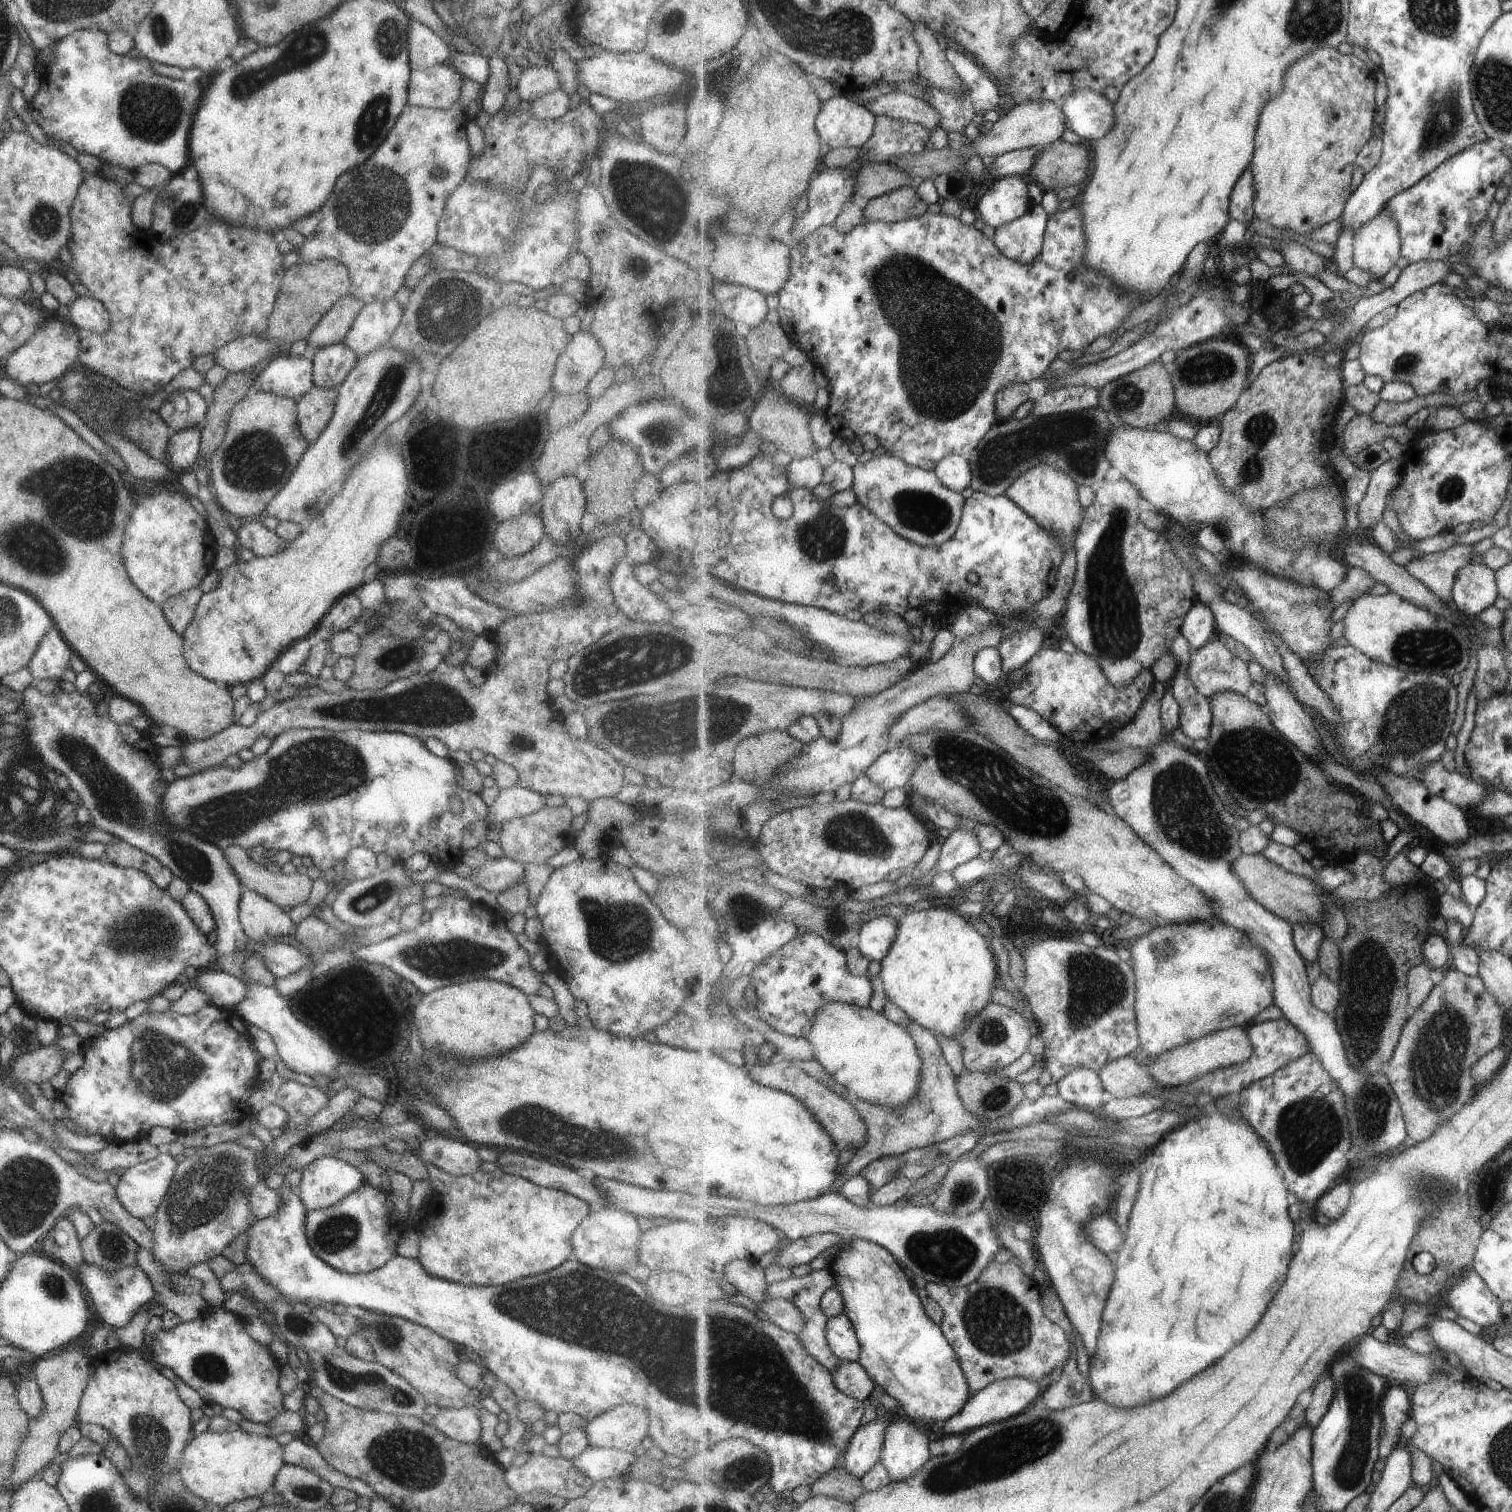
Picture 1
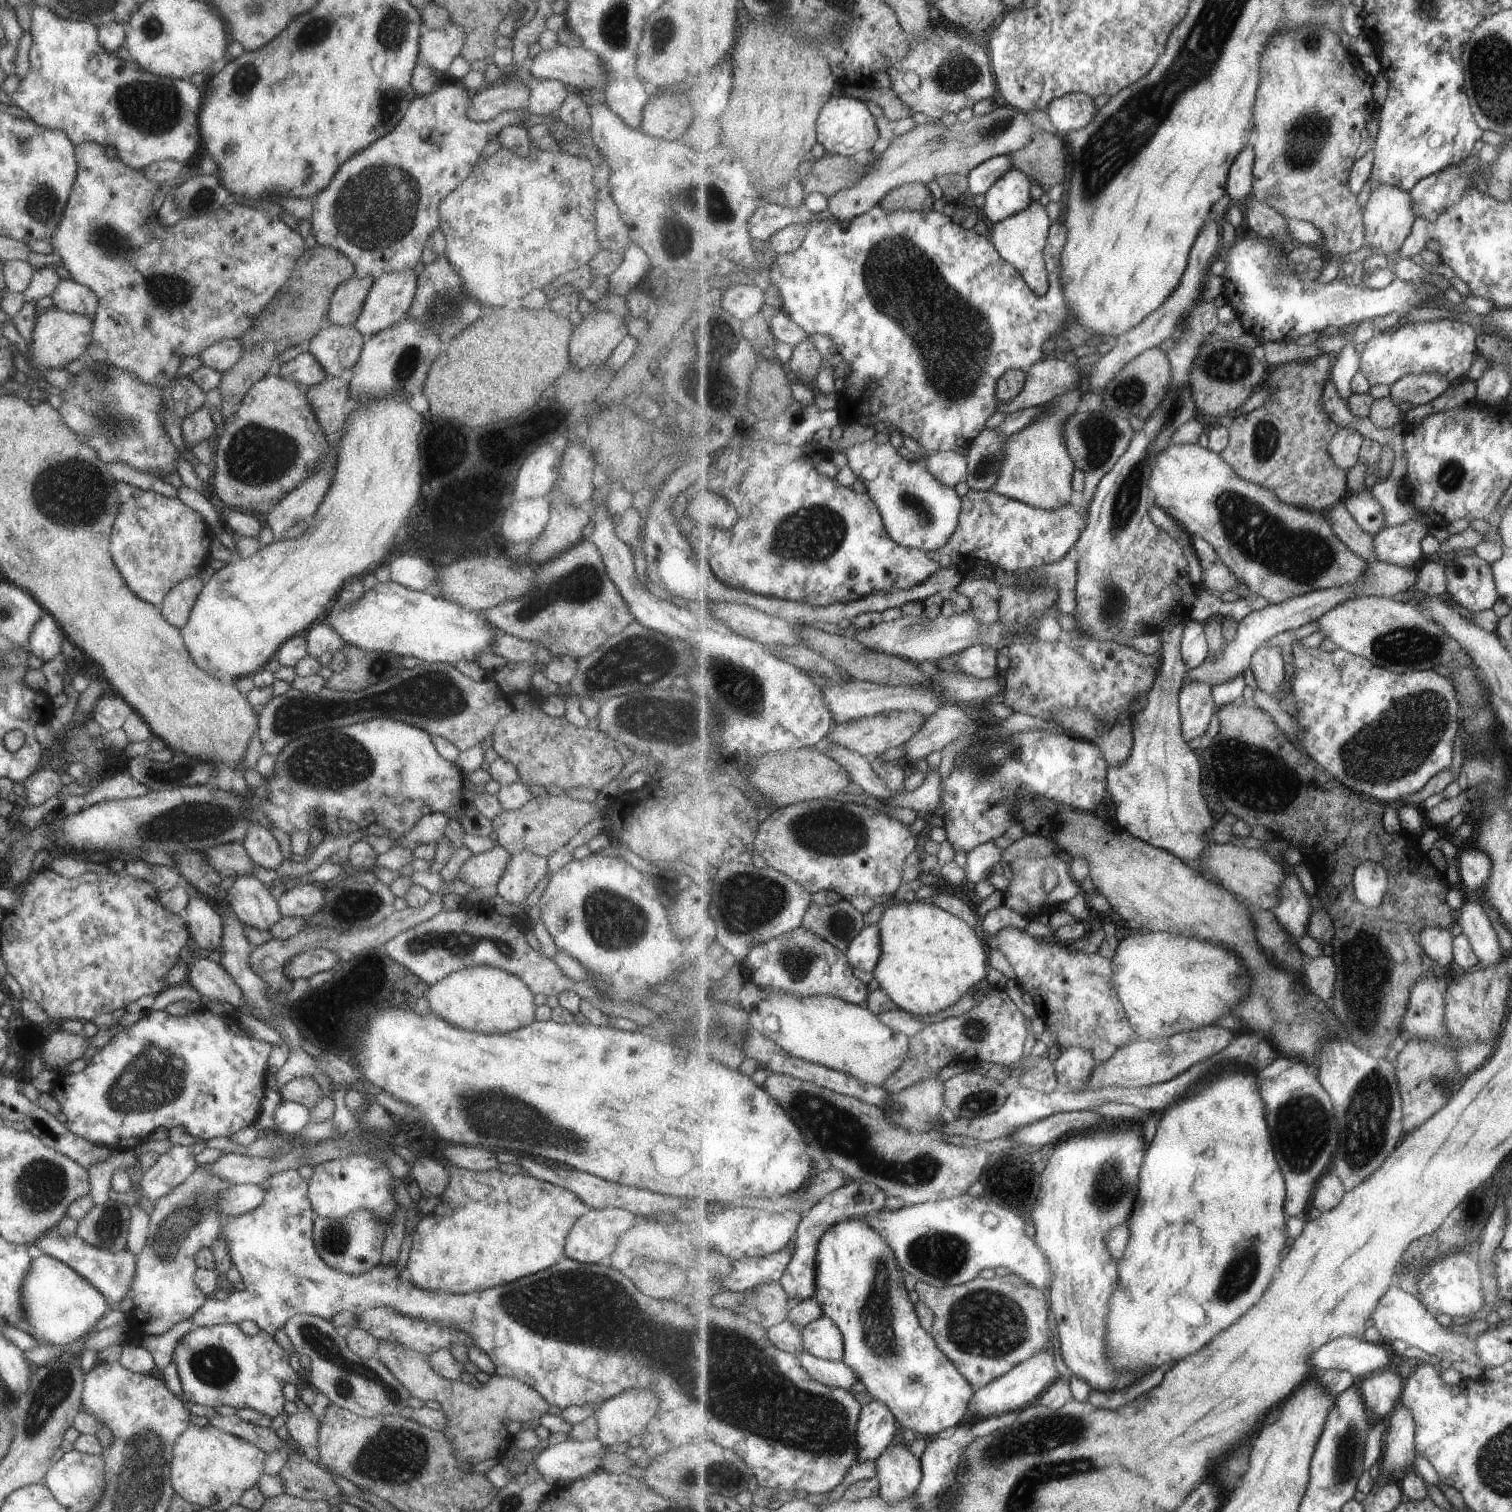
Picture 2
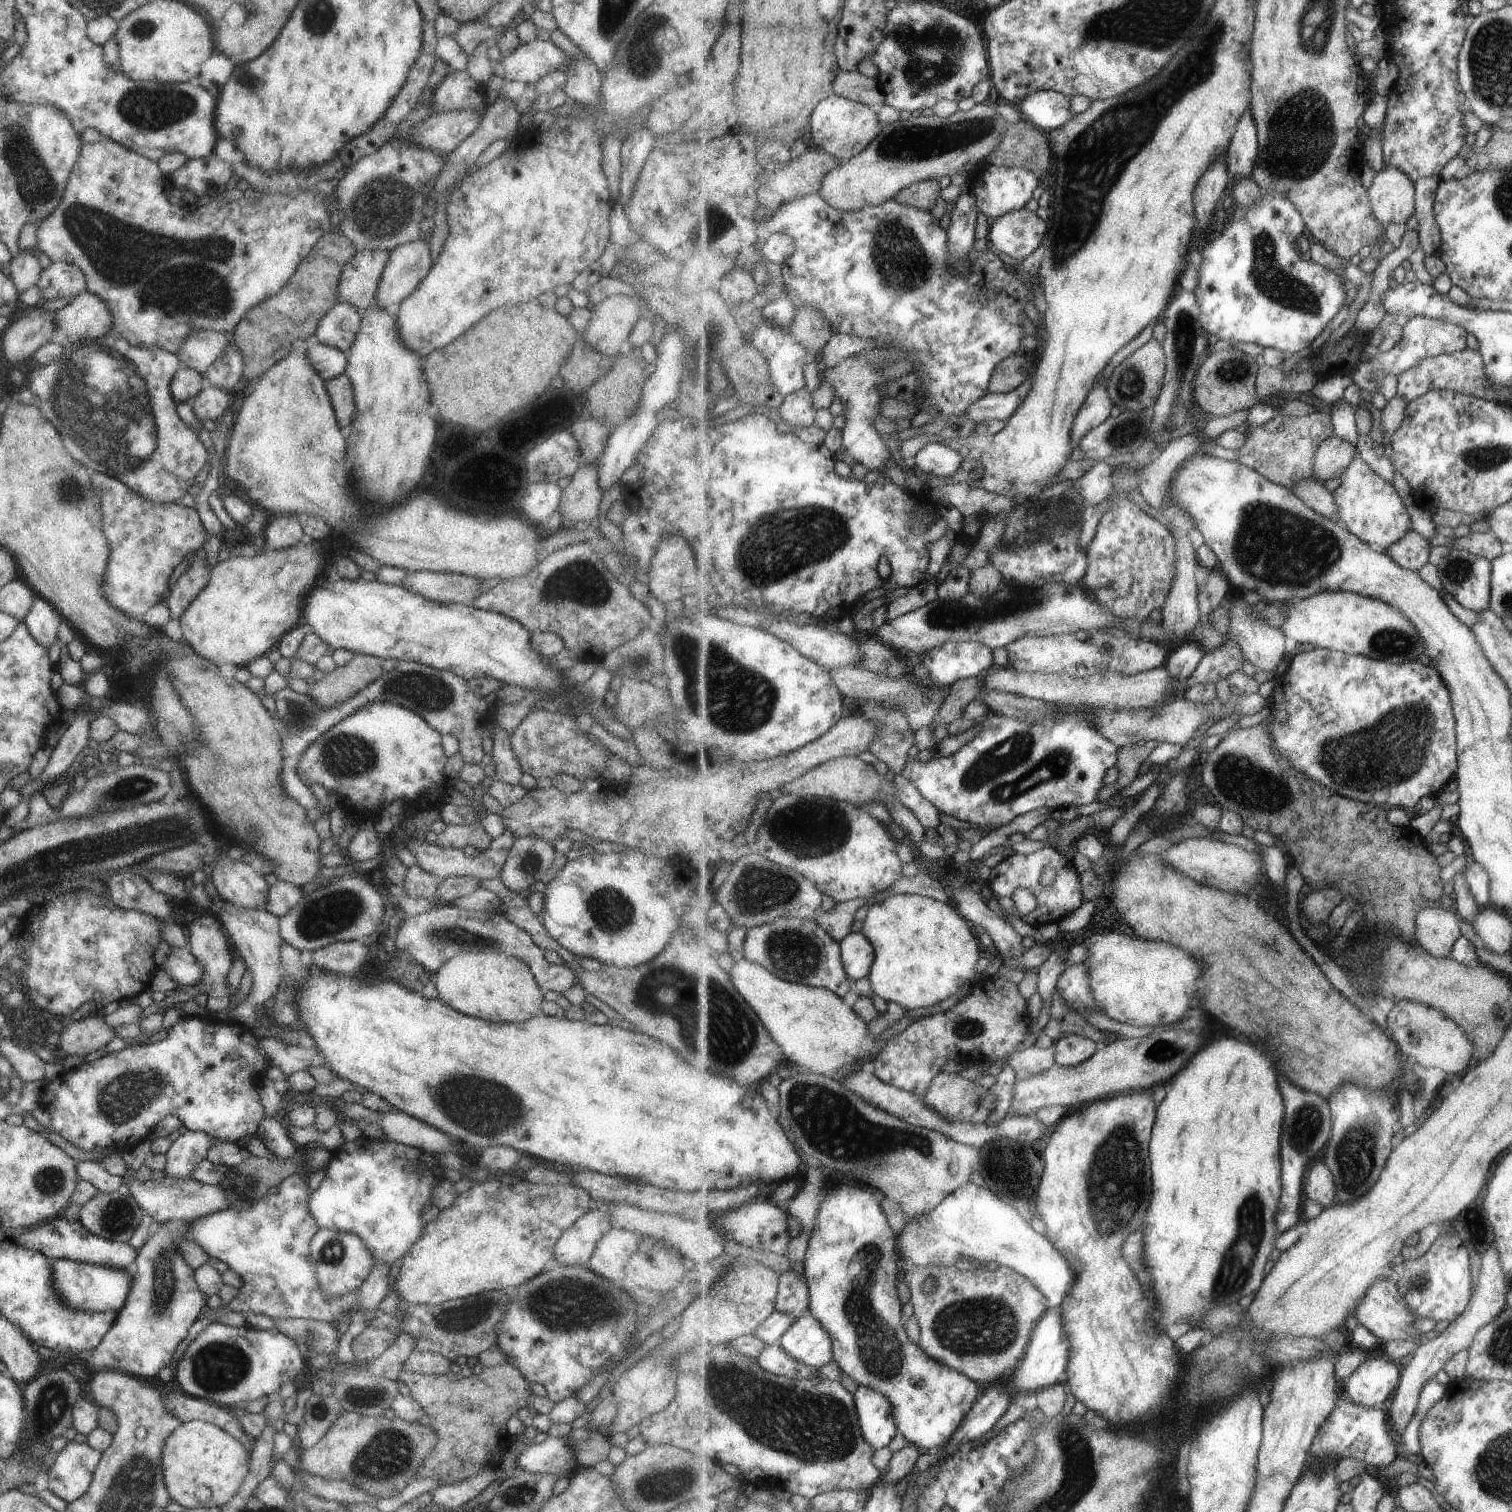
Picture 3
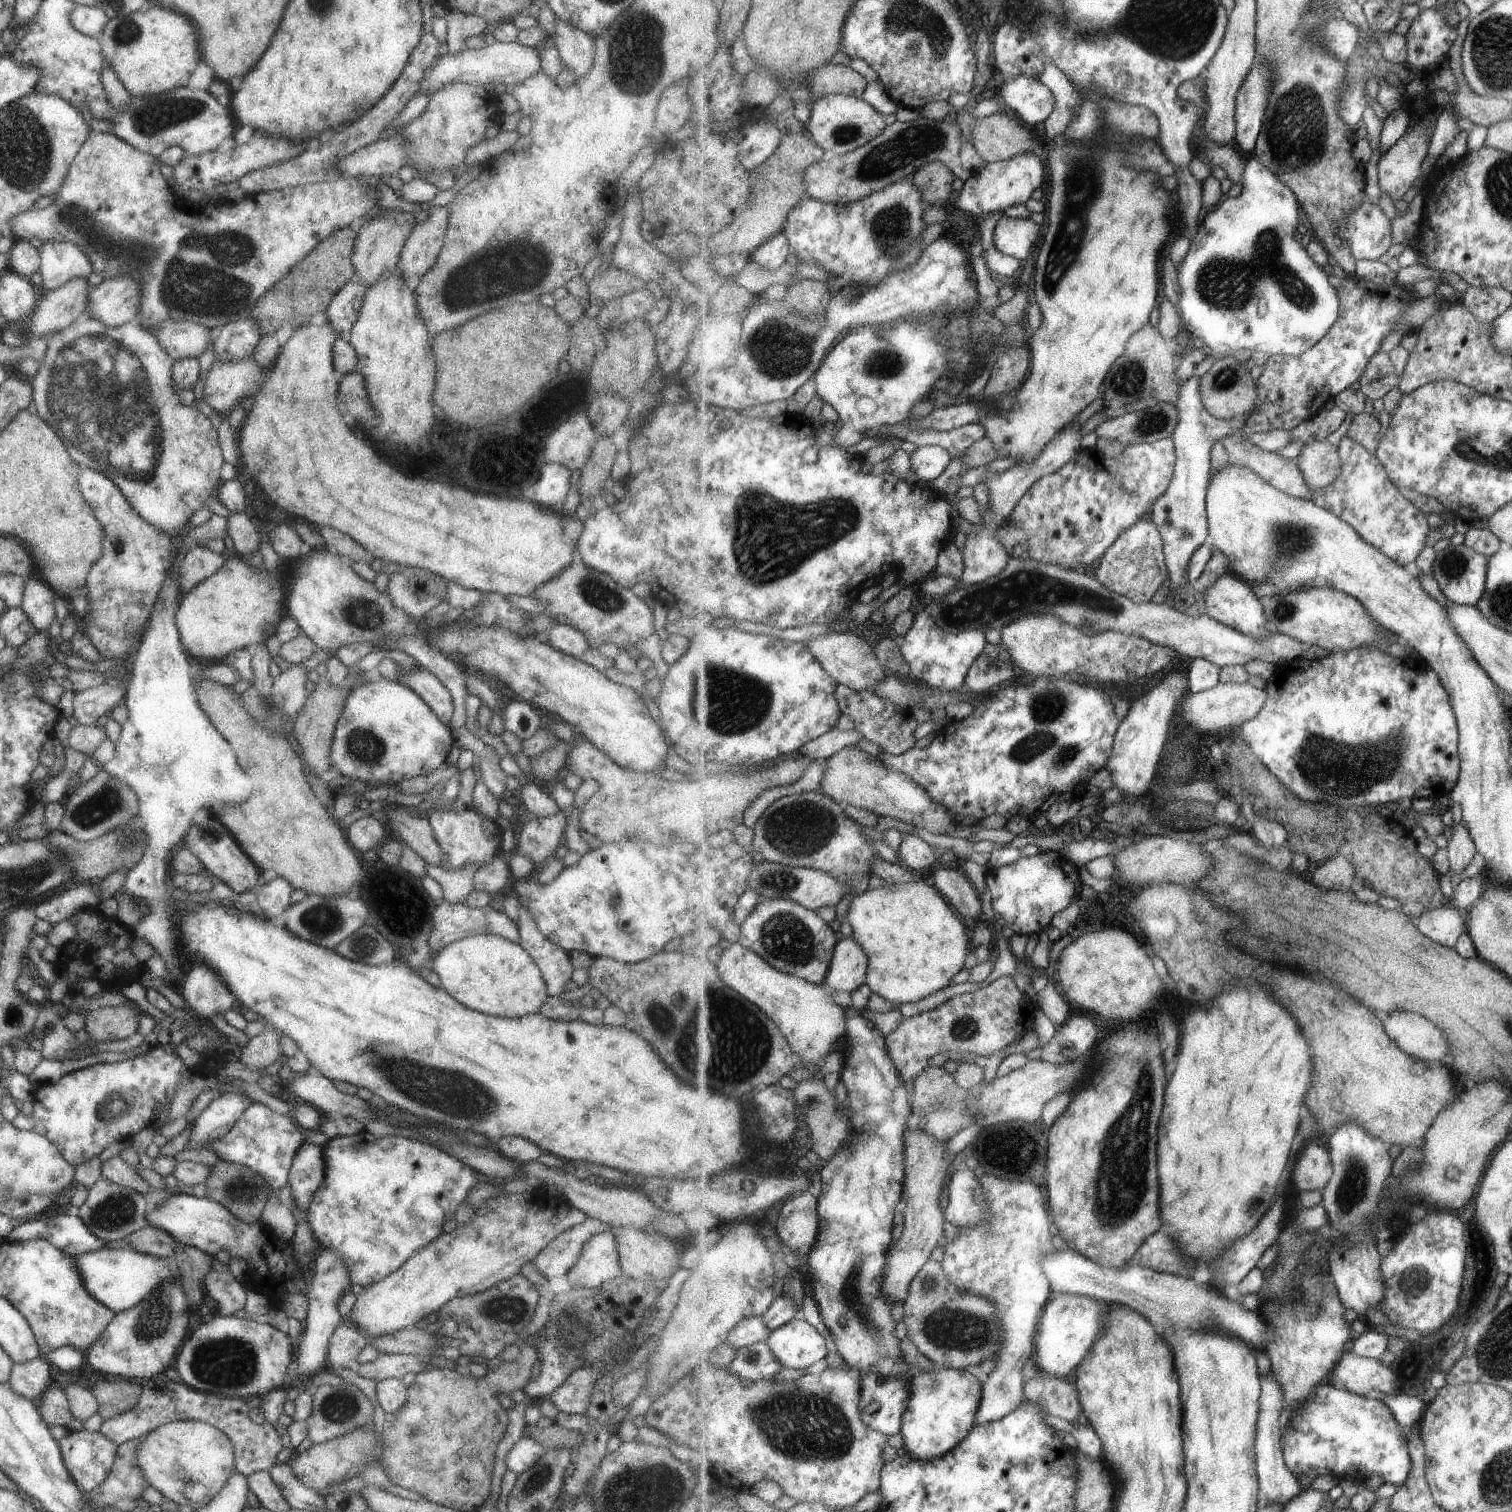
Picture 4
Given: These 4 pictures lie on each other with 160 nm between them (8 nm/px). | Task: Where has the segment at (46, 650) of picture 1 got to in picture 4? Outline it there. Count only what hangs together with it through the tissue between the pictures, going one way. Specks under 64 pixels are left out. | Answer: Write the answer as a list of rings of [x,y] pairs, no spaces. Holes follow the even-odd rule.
[[[31,574],[24,579],[19,607],[36,631],[47,633],[54,618],[54,593],[45,581],[31,578]]]

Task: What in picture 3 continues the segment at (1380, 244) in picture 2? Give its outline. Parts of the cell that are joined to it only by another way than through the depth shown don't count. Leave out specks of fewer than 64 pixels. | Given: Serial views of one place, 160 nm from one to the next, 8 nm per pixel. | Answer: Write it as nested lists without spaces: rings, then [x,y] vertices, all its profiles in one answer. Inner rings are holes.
[[[1395,165],[1385,166],[1368,188],[1374,216],[1384,226],[1405,224],[1416,211],[1416,184]]]

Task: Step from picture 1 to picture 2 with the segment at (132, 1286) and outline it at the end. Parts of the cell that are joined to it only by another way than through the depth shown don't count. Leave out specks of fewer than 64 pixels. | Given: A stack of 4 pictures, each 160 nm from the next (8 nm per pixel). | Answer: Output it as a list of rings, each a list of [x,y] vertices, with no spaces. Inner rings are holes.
[[[52,1230],[43,1233],[36,1241],[28,1246],[30,1259],[44,1254],[52,1256],[66,1264],[79,1276],[82,1276],[89,1284],[100,1291],[107,1304],[112,1308],[123,1298],[128,1291],[135,1270],[136,1256],[126,1248],[119,1252],[111,1252],[105,1249],[95,1248],[81,1242],[75,1235],[70,1237],[58,1237]]]

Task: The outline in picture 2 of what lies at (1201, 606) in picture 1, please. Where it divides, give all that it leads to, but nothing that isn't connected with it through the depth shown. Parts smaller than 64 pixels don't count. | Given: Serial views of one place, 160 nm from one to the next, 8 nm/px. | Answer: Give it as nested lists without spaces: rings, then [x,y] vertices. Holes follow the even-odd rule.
[[[1191,619],[1182,638],[1182,657],[1189,669],[1201,666],[1210,656],[1205,621]]]

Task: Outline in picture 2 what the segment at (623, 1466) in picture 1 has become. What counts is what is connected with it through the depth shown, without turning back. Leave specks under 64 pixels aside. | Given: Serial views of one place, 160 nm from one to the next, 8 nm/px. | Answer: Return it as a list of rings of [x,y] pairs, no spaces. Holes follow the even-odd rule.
[[[596,1439],[572,1441],[545,1447],[532,1459],[535,1468],[546,1483],[556,1480],[577,1480],[600,1468],[604,1446]]]

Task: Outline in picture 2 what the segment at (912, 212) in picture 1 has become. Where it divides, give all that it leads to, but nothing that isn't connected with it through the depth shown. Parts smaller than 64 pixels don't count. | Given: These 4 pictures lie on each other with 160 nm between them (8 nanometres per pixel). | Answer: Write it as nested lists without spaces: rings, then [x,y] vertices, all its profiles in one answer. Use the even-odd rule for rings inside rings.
[[[909,183],[891,191],[881,202],[887,211],[930,211],[935,198],[925,183]]]

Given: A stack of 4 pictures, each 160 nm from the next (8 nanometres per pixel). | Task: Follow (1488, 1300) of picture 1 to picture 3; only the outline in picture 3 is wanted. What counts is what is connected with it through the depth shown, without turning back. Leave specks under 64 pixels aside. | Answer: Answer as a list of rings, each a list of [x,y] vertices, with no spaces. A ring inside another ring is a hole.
[[[1439,1234],[1429,1250],[1417,1261],[1405,1261],[1404,1273],[1396,1277],[1399,1290],[1409,1306],[1415,1311],[1418,1318],[1430,1318],[1436,1322],[1457,1320],[1470,1306],[1471,1297],[1474,1295],[1474,1274],[1472,1257],[1469,1256],[1467,1246],[1459,1236],[1443,1236]]]

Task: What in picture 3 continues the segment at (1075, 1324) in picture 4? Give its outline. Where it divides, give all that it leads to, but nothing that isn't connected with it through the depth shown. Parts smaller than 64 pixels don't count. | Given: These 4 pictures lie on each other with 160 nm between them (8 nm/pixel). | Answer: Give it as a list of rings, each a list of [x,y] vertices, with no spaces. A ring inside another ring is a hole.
[[[1062,1308],[1048,1309],[1046,1315],[1036,1324],[1027,1354],[1012,1374],[1012,1390],[1032,1394],[1042,1388],[1049,1388],[1064,1379],[1070,1362],[1070,1338],[1065,1328]]]

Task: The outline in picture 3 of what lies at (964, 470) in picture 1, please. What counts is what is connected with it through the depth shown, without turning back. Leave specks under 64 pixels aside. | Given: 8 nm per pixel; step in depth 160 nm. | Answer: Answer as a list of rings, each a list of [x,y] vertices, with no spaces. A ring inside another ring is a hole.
[[[929,443],[915,455],[915,464],[927,474],[951,478],[962,467],[964,458],[954,448],[944,443]]]

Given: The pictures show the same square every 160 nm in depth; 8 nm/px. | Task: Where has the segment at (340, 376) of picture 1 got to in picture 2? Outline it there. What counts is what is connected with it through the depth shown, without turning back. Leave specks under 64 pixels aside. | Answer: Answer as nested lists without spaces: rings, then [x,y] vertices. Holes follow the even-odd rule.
[[[329,324],[308,340],[308,352],[325,374],[337,377],[340,370],[356,363],[362,343],[361,335],[352,326]]]

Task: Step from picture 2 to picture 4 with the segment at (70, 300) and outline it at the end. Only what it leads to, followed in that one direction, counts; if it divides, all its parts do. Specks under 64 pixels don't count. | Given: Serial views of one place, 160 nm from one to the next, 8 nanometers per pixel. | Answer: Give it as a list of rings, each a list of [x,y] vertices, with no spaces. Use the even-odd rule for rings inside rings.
[[[70,242],[37,243],[38,273],[45,292],[51,292],[76,277],[87,277],[92,271],[86,256]]]

